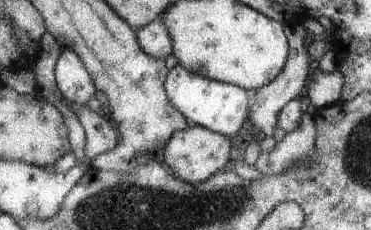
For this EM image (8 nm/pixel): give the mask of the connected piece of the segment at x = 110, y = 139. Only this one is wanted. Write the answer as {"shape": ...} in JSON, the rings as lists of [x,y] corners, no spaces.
{"shape":[[[65,101],[72,106],[72,111],[78,116],[85,129],[85,152],[91,161],[104,152],[111,152],[120,142],[121,138],[112,124],[97,111],[93,111],[88,104],[74,104]]]}

